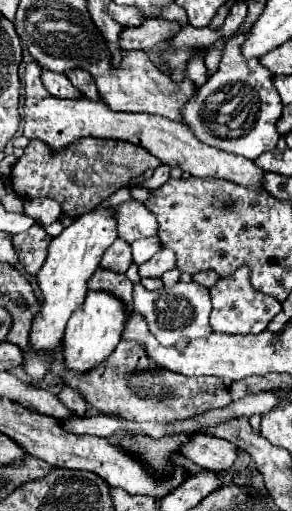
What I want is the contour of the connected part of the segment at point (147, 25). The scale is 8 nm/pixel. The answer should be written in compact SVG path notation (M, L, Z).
M156 18L150 22L142 22L142 26L136 26L136 28L124 28L118 34L118 44L120 48L126 48L126 50L134 50L134 48L150 50L160 42L164 44L166 40L170 40L178 30L180 30L178 22Z

